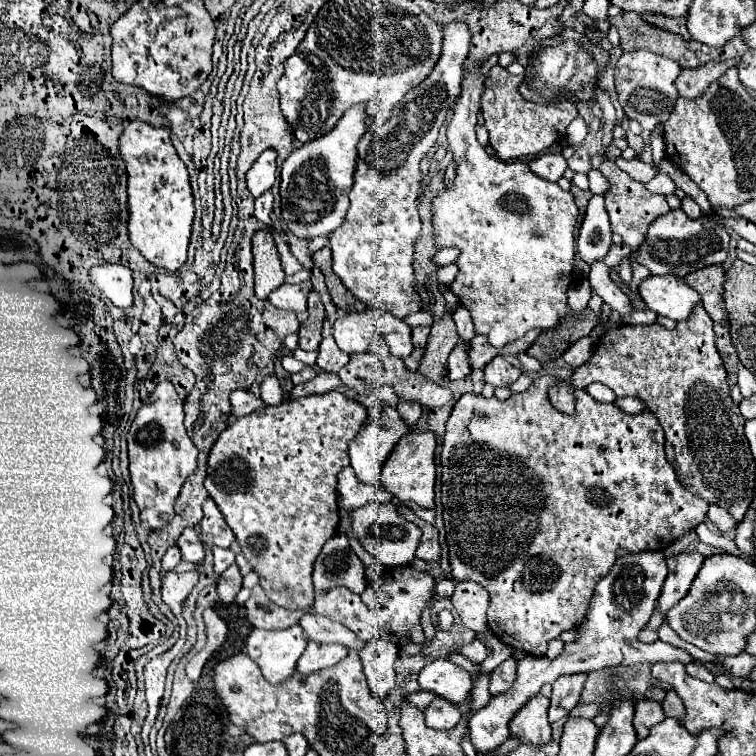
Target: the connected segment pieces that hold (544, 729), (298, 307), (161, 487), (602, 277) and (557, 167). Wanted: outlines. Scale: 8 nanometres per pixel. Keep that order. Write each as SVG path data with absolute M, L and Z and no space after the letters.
M543 694L531 696L509 722L511 738L517 738L521 744L527 746L541 746L551 742L547 706L549 706L549 698L545 698Z
M305 280L301 284L281 284L277 290L273 290L267 300L281 310L293 310L297 314L303 314L307 310L307 296L311 292L311 282Z
M171 382L157 384L149 400L139 408L127 434L127 450L133 500L141 510L141 520L153 530L159 530L175 516L173 504L179 490L197 466L197 448L183 426L183 400L177 396Z
M595 262L591 264L591 272L589 272L589 284L593 288L593 292L597 296L603 298L603 302L607 302L613 310L617 310L621 316L631 312L631 304L627 294L621 292L621 288L611 280L609 276L609 268L603 262Z
M545 154L545 156L535 158L535 160L529 164L529 168L531 168L537 176L541 176L541 178L545 178L545 180L549 180L549 182L557 182L557 180L563 176L563 172L565 172L567 162L565 162L565 158L563 158L561 154Z

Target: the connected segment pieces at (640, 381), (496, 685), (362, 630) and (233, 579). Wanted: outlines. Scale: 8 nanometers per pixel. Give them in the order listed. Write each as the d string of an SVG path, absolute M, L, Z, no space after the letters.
M701 304L689 314L687 320L677 322L675 330L667 330L661 324L649 326L627 326L621 324L617 328L607 330L593 352L593 356L579 366L571 378L563 382L555 382L549 388L551 404L565 412L575 412L575 388L587 388L593 382L601 382L609 386L617 396L639 396L647 402L647 410L651 410L659 424L665 430L665 458L675 468L677 480L689 492L707 500L709 504L717 504L725 508L735 522L741 522L745 512L749 510L755 498L755 460L749 450L749 442L743 434L745 418L739 412L739 406L729 396L727 374L721 362L719 352L715 350L715 332L709 314Z
M509 658L507 662L503 662L501 666L497 666L491 674L489 674L489 692L495 694L503 694L505 690L509 690L517 678L515 674L517 666L515 666L515 658Z
M333 588L325 594L315 594L313 612L323 614L335 622L341 622L365 642L377 636L375 630L369 626L367 604L361 600L361 596L353 594L347 588Z
M237 564L229 566L217 580L217 594L219 600L225 604L231 604L237 596L237 592L241 590L241 572L237 568Z

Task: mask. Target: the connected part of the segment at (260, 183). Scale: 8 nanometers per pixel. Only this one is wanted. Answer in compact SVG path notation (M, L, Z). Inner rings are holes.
M265 150L253 162L253 166L247 170L247 174L245 174L247 190L253 196L259 196L273 186L273 182L275 182L275 160L277 160L277 152L275 150Z

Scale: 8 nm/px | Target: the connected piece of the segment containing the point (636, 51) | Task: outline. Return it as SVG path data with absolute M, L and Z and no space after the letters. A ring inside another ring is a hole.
M633 48L629 52L623 52L621 58L615 64L615 88L619 96L619 104L623 106L623 112L627 118L637 120L645 132L643 140L649 140L649 130L657 124L665 122L679 98L679 92L675 88L675 78L681 74L681 66L661 54L655 54L647 48Z

